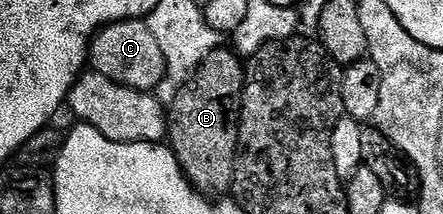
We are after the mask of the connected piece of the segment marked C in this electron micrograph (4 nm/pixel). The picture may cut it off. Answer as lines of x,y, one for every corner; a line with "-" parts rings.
144,20
116,21
98,29
89,44
89,60
92,72
107,75
115,83
128,89
153,91
165,77
165,59
159,43

